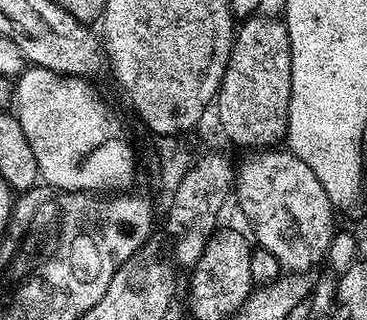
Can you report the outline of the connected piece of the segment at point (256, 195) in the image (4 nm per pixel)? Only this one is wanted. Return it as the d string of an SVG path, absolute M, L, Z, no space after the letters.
M264 149L256 155L239 172L235 181L235 194L240 194L240 207L244 210L246 218L252 222L251 234L256 234L255 242L265 247L288 273L308 273L321 262L325 262L328 250L331 247L331 241L338 230L337 212L332 206L330 197L326 197L326 189L322 189L322 181L314 177L314 169L306 165L291 151L287 149Z

